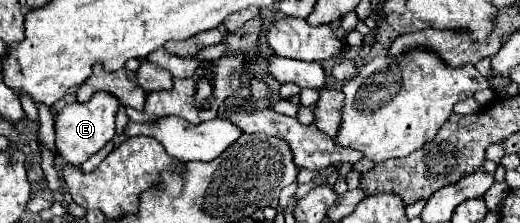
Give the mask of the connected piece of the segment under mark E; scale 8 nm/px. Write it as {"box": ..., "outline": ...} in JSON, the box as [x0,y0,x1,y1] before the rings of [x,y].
{"box":[55,92,119,166],"outline":[[[97,92],[89,102],[67,104],[55,118],[55,146],[59,154],[75,166],[81,166],[93,154],[97,154],[107,142],[115,138],[115,116],[119,110],[119,100],[109,92]]]}

